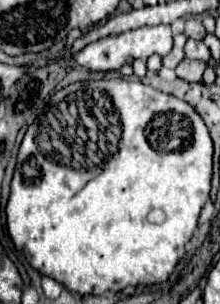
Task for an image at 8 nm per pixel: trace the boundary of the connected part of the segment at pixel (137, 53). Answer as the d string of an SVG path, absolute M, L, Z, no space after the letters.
M154 25L154 27L138 27L120 35L110 35L86 45L80 53L74 55L76 63L90 71L120 71L122 65L132 63L134 59L148 61L150 55L158 53L160 57L168 55L172 49L172 31L170 25Z

